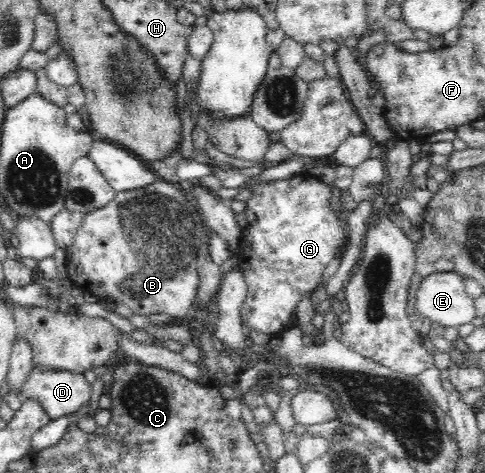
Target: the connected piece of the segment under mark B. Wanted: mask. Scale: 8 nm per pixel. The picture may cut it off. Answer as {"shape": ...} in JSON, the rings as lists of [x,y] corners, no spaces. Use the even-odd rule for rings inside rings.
{"shape":[[[161,178],[144,188],[119,192],[104,208],[93,210],[83,218],[81,228],[66,250],[70,283],[99,299],[125,304],[134,314],[149,317],[163,313],[173,320],[184,318],[194,306],[197,294],[197,264],[205,236],[209,236],[206,225],[194,202],[188,202],[177,185]]]}

